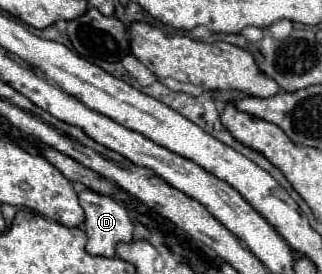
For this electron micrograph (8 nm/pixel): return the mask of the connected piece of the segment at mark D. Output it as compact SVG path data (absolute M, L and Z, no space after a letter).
M84 190L80 194L80 206L86 212L88 254L114 258L118 242L132 242L134 222L124 204L94 190Z

